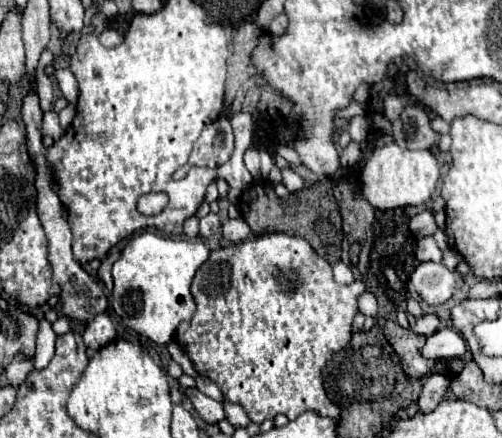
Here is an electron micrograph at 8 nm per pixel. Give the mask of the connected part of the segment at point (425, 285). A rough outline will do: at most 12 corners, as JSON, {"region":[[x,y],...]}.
{"region":[[419,263],[411,285],[423,301],[451,299],[457,279],[441,263]]}

